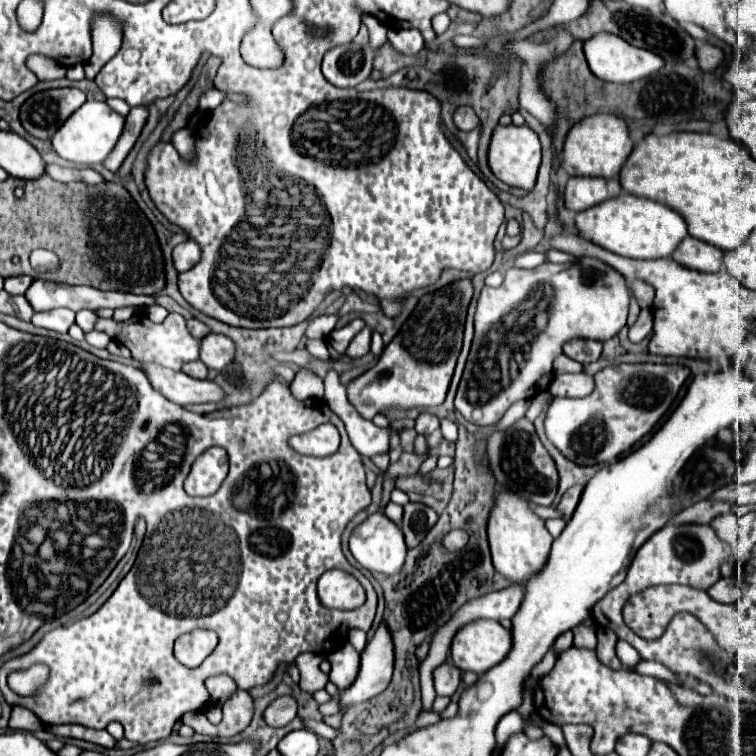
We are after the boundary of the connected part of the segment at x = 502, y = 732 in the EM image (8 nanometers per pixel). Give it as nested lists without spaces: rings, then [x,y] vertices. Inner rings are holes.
[[[508,712],[506,716],[502,716],[498,726],[496,726],[496,744],[498,744],[498,748],[502,750],[510,736],[514,736],[518,732],[524,732],[524,726],[526,726],[526,718],[522,718],[520,712]]]

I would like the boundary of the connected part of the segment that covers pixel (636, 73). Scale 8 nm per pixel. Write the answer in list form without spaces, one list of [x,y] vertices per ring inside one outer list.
[[[598,32],[592,38],[584,40],[584,56],[586,56],[588,66],[594,72],[594,76],[598,76],[600,80],[606,80],[606,82],[614,82],[614,84],[628,84],[628,82],[640,80],[644,76],[650,76],[652,72],[658,72],[664,66],[660,56],[656,56],[654,52],[636,48],[636,46],[628,44],[626,40],[622,40],[620,36],[614,36],[608,32]]]

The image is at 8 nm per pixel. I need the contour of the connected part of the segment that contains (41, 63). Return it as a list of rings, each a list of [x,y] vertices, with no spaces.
[[[32,54],[28,56],[26,60],[26,66],[30,72],[36,74],[36,78],[40,82],[46,82],[46,80],[58,80],[58,78],[64,78],[66,76],[66,68],[62,64],[58,64],[56,60],[52,58],[46,58],[42,54]]]

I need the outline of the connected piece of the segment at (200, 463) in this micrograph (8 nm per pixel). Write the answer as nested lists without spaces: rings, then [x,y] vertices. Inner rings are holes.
[[[212,446],[202,452],[184,482],[184,490],[190,496],[212,496],[220,488],[228,474],[228,456],[224,448]]]

